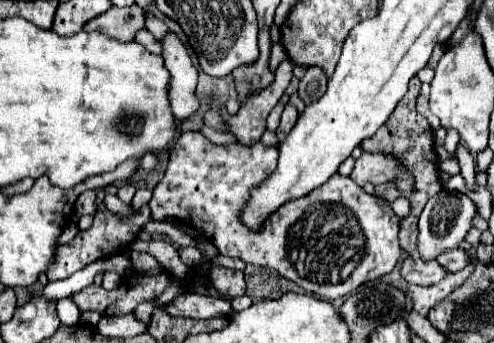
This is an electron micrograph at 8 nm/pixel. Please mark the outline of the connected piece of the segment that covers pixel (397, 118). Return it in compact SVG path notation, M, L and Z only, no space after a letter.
M411 78L409 92L405 94L405 98L401 98L397 108L389 116L389 120L373 136L369 136L361 142L361 148L365 152L391 152L391 154L395 154L397 158L403 160L405 168L411 170L411 174L415 176L415 194L411 200L411 214L401 220L401 232L399 232L401 248L409 250L409 252L417 250L417 220L419 220L419 214L423 212L423 206L427 204L429 198L433 198L437 192L443 190L443 186L439 182L437 156L433 154L433 130L431 130L429 122L415 110L415 100L419 96L419 88L421 88L421 80Z

